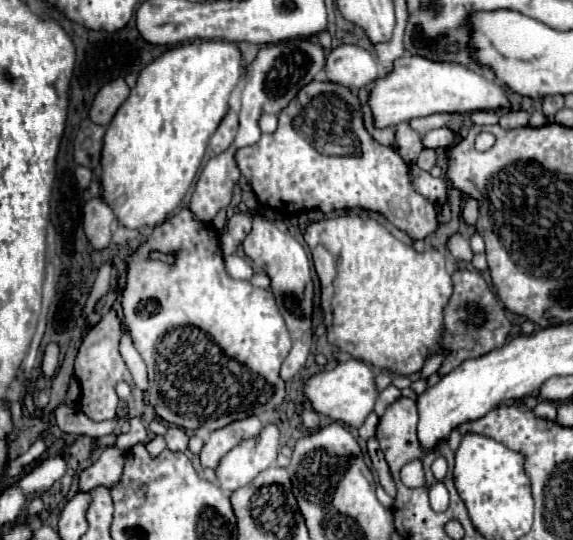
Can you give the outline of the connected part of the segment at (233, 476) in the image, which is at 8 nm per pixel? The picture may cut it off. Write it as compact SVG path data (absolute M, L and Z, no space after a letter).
M265 426L257 438L243 440L219 462L217 478L223 490L237 490L251 484L251 480L269 468L279 452L279 430L277 426Z

